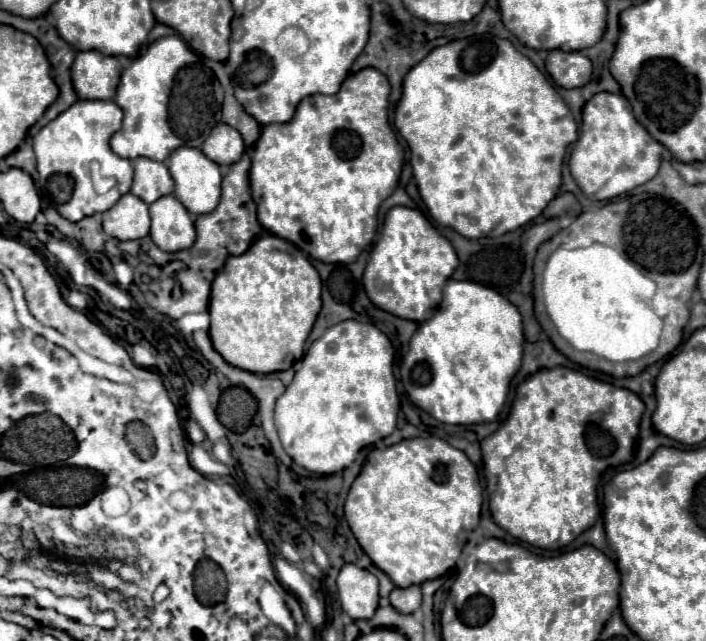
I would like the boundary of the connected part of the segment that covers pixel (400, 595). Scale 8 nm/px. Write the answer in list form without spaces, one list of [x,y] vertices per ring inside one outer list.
[[[410,586],[410,588],[394,588],[390,594],[390,604],[394,610],[400,614],[412,614],[420,608],[422,604],[422,592],[420,586]]]

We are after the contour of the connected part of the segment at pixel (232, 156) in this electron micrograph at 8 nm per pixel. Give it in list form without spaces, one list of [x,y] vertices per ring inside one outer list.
[[[216,124],[212,134],[206,138],[202,152],[216,164],[234,164],[244,152],[244,142],[238,130],[232,130],[228,124]]]

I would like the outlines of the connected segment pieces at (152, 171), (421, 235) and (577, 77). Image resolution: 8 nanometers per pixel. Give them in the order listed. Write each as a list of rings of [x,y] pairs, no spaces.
[[[136,158],[134,162],[134,178],[132,194],[142,198],[146,204],[152,204],[154,200],[172,194],[174,182],[170,178],[168,168],[162,162],[150,160],[150,158]]]
[[[394,206],[382,226],[364,270],[362,284],[368,298],[382,310],[412,322],[428,320],[442,298],[442,286],[458,266],[452,244],[426,220],[420,210]]]
[[[552,50],[546,58],[546,70],[562,88],[578,88],[590,80],[592,62],[580,52]]]

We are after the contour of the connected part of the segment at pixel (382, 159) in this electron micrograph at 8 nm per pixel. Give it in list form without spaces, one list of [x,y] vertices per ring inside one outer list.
[[[364,68],[356,74],[350,74],[344,82],[342,82],[342,88],[338,94],[334,96],[324,96],[324,94],[314,94],[314,96],[308,96],[300,102],[300,106],[296,108],[296,114],[290,122],[286,124],[268,124],[262,128],[262,134],[254,146],[254,156],[252,156],[252,168],[250,168],[250,186],[252,186],[252,198],[258,206],[258,220],[260,224],[296,244],[302,252],[306,252],[308,256],[312,256],[314,260],[320,260],[320,262],[326,262],[326,264],[350,264],[354,262],[360,252],[372,242],[374,234],[376,234],[376,226],[378,226],[378,208],[382,204],[382,200],[386,200],[398,186],[398,178],[400,178],[400,170],[402,170],[402,162],[404,162],[404,148],[400,146],[396,134],[392,132],[390,124],[388,124],[388,94],[390,94],[390,82],[388,78],[378,72],[376,68]]]

